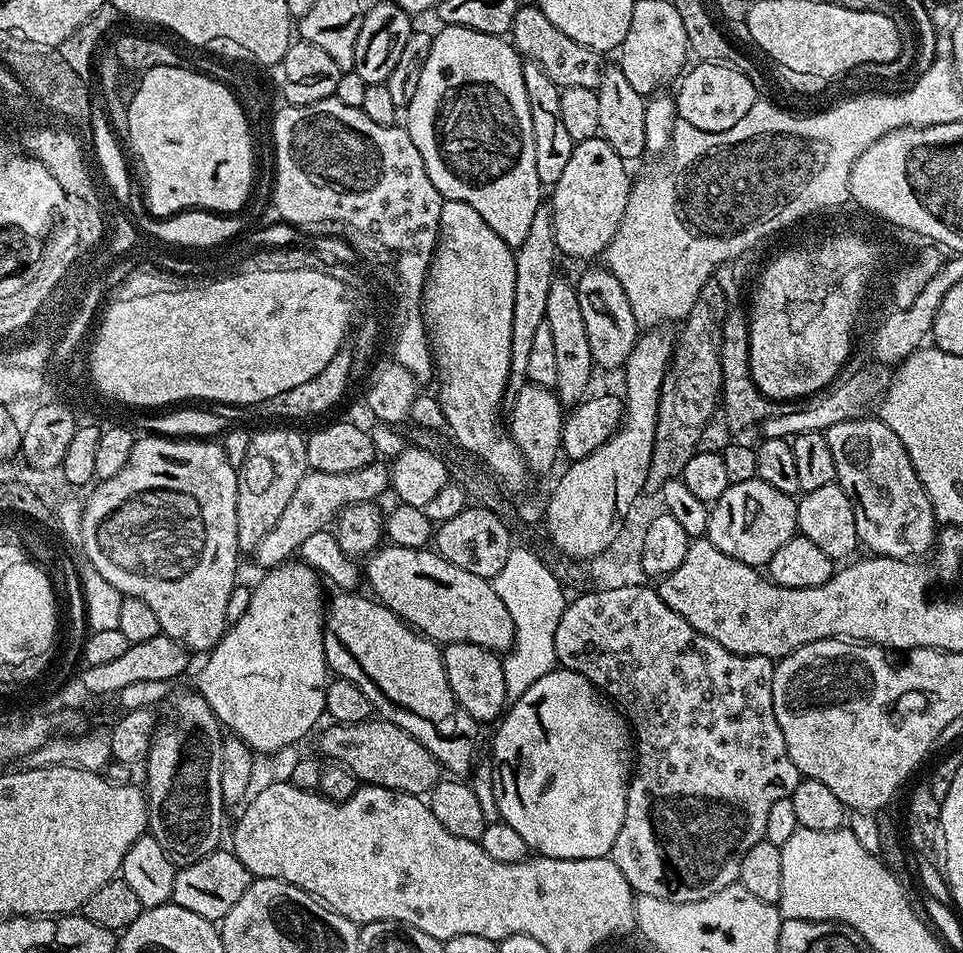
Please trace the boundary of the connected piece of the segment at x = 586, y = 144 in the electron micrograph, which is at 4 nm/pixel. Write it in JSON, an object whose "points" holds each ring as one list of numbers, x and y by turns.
{"points":[[603,138,581,140,573,143,570,163,566,165,558,182,551,185,552,204,550,211,554,218,554,242,561,253,573,256,576,260,588,260,591,256,599,257,608,249,608,243,614,238,618,226,622,222,622,214,626,214,626,202,630,198,633,177,628,176,629,165,618,154,614,154,614,146,610,146]]}

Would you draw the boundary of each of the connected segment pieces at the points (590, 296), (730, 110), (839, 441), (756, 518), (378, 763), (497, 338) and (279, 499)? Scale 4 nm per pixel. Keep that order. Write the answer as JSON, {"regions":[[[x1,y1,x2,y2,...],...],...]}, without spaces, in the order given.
{"regions":[[[607,267,588,268,575,281,578,294,578,306,582,306,582,322,586,322,586,338,590,341,592,363,597,369,623,369,628,356,634,350,636,338,642,329,636,323,634,310,630,306,630,298,626,298,626,290]],[[705,60,693,63,683,73,678,87,680,89,674,92,677,117,690,122,690,126,698,126,698,130,707,132,730,130,730,126,746,118,750,106,754,106,758,99,758,93,754,90,750,78,746,78,742,70,734,70,725,64]],[[861,418,834,422,824,433,826,442,830,442,830,451,834,457,836,483,852,497,854,522,856,523,856,539,869,549,869,553,877,556,889,556,893,562,912,562,924,558,931,553,938,531,938,521,930,498,910,462,910,454,906,454,906,446,902,446,902,438,890,430,879,418]],[[758,479,729,484,726,494,711,505,706,538,718,546,722,554,738,558,738,562,767,565,778,549,797,535,796,505,793,497,782,494,782,490,774,490,774,486,766,486,766,482]],[[369,718,360,724,329,723,329,728,320,736,321,757,341,764,355,774,357,781,423,797,442,778,440,763,406,730,394,726,383,718]],[[457,200,444,201,436,249,422,293,424,331,432,348,434,376,437,381,440,379,438,399,451,437,476,456,508,494,522,491,530,477,528,463,522,458,509,429,502,428,500,422,500,403,508,392,510,374,510,322,514,318,515,265,513,248,502,242,502,238,498,238,490,226,486,226,482,214,478,214,474,206,466,206,466,202]],[[268,428,265,432,252,432,250,450,246,450,246,462,238,470,238,546,241,553,255,553,258,542,278,522,282,510,290,503,290,497,298,482,310,471,306,458,307,439,288,428]]]}

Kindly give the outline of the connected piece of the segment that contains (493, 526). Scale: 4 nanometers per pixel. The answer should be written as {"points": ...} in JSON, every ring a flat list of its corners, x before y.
{"points":[[470,508,462,510,450,518,450,522,439,525,434,532,434,548,446,562,454,562,454,566,466,570,469,574,478,574,478,578,492,580,502,570,512,548,514,532,504,524,497,514,490,510]]}

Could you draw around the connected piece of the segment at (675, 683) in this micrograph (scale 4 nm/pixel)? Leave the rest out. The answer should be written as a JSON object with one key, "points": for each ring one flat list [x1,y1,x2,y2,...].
{"points":[[638,585,612,590,589,590,590,592,582,593,577,600,569,599,554,635,556,663,561,668,569,668,572,672,582,674,599,688,628,721,634,737,634,771,628,781,626,818,622,818,622,830,618,830,618,838,614,838,610,858,616,863,618,870,622,870,633,892,641,896,662,898,670,902,702,902,702,898,710,898,710,894,718,894,718,890,726,890,726,886,739,881,742,858,746,858,746,850,750,850,750,846,764,839,766,817,774,802,791,800,802,777,798,766,794,766,786,750,782,726,778,726,778,718,774,718,773,661,767,656,734,654,726,650,726,646,718,646,714,638,698,634,698,630,694,630,694,626,690,626,690,622,686,622,682,614,674,614,674,610,670,610,670,606,662,602,655,587,650,587]]}

